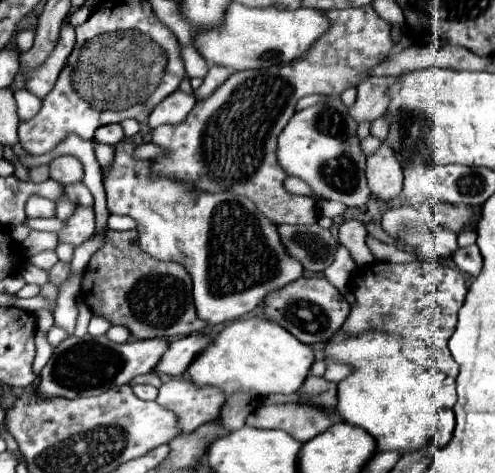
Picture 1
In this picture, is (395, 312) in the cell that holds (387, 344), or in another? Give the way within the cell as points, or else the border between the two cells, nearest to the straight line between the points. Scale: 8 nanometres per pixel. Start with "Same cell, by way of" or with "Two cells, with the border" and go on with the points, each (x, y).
Two cells, with the border (362, 334), (365, 334), (367, 331), (380, 331), (400, 337), (402, 339), (401, 355), (406, 357), (407, 361), (410, 361)

